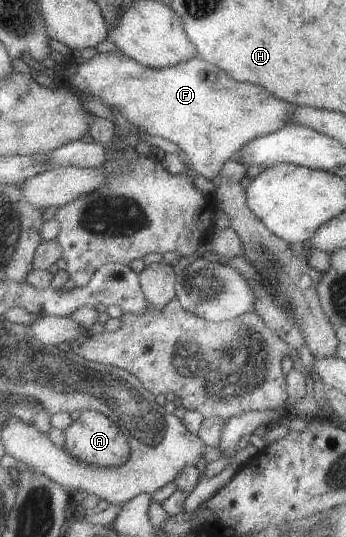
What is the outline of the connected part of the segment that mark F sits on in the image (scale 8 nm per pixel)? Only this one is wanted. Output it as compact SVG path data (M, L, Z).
M99 53L90 60L74 58L73 61L74 64L68 69L71 85L86 93L87 98L100 98L111 112L119 111L135 128L139 127L147 134L160 136L176 144L185 152L194 174L210 181L216 180L223 163L227 159L233 159L244 144L292 122L295 106L269 96L269 92L265 96L263 88L257 88L253 84L239 84L227 78L225 72L211 66L199 56L162 69L143 66L121 53Z

